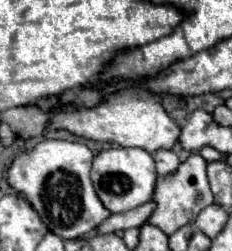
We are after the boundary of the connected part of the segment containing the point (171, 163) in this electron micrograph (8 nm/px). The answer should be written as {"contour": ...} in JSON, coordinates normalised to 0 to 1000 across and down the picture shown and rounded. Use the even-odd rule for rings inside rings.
{"contour":[[[681,598],[681,606],[655,614],[655,629],[672,645],[672,677],[681,677],[690,701],[750,685],[767,669],[767,653],[776,653],[767,622],[741,598]]]}

